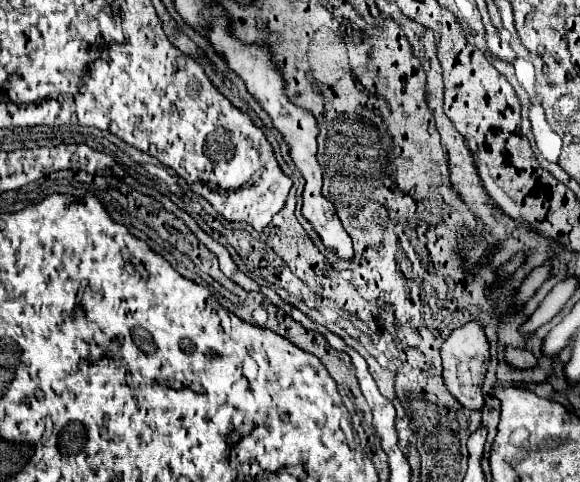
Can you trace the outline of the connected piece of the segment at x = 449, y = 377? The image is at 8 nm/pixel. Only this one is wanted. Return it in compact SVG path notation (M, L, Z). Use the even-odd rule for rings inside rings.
M468 322L460 328L456 328L448 340L440 348L442 364L444 364L444 382L456 400L468 408L482 408L484 396L482 396L482 384L488 372L490 364L490 342L484 334L484 328L480 322Z

